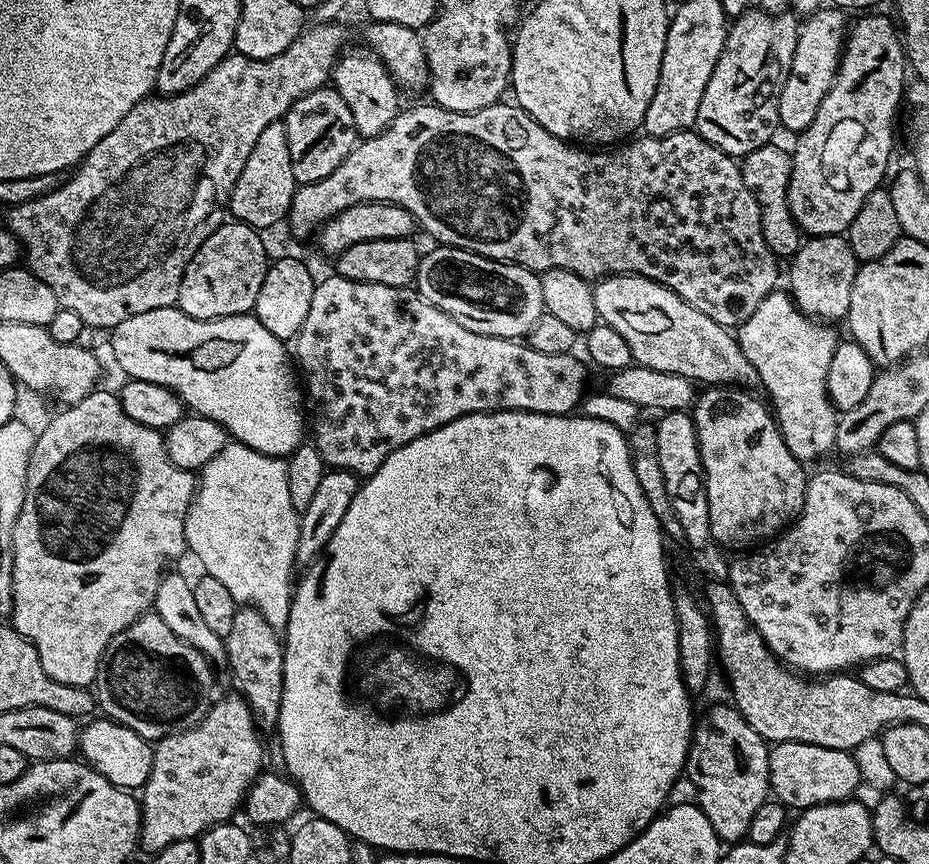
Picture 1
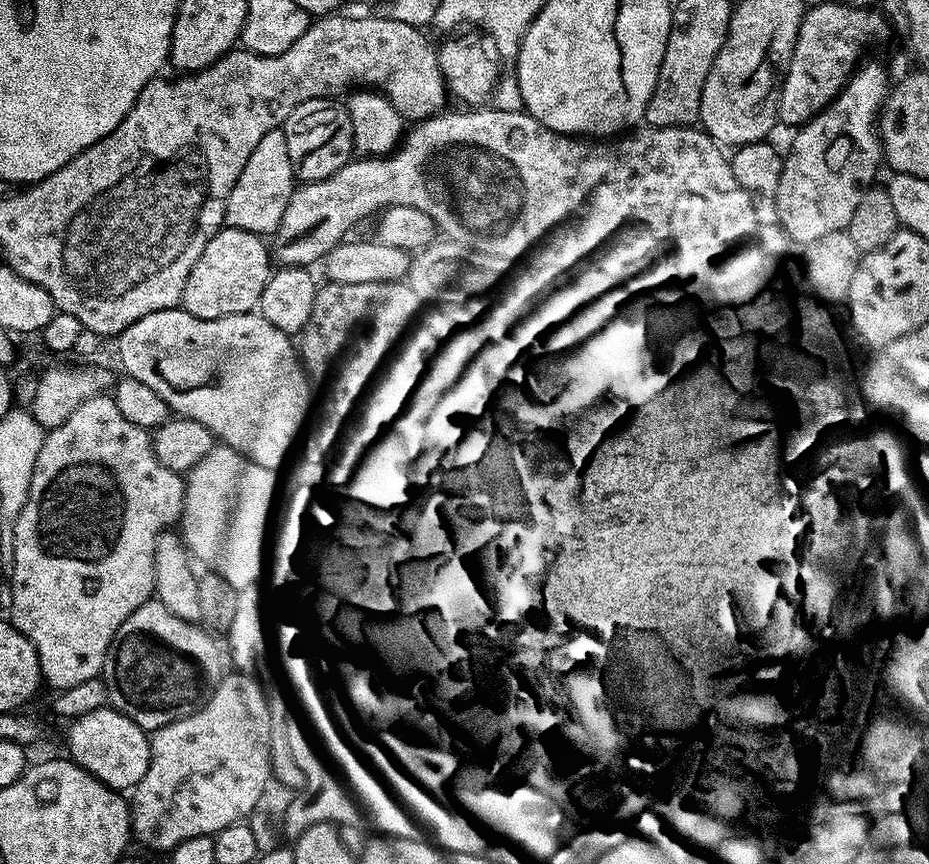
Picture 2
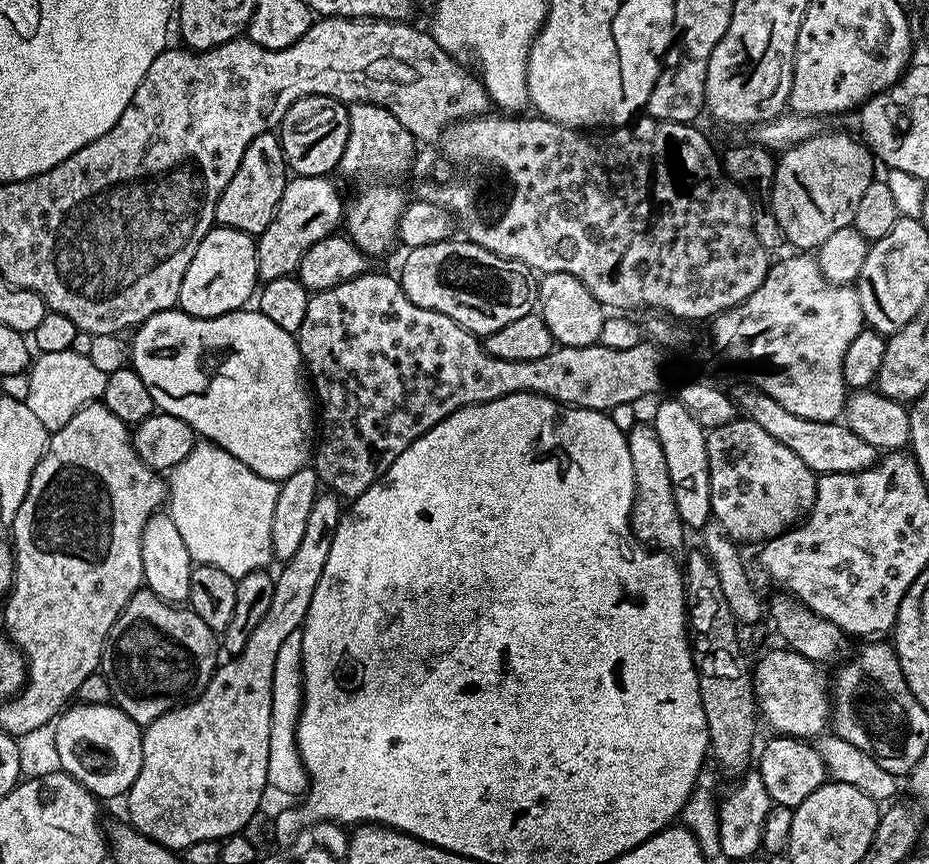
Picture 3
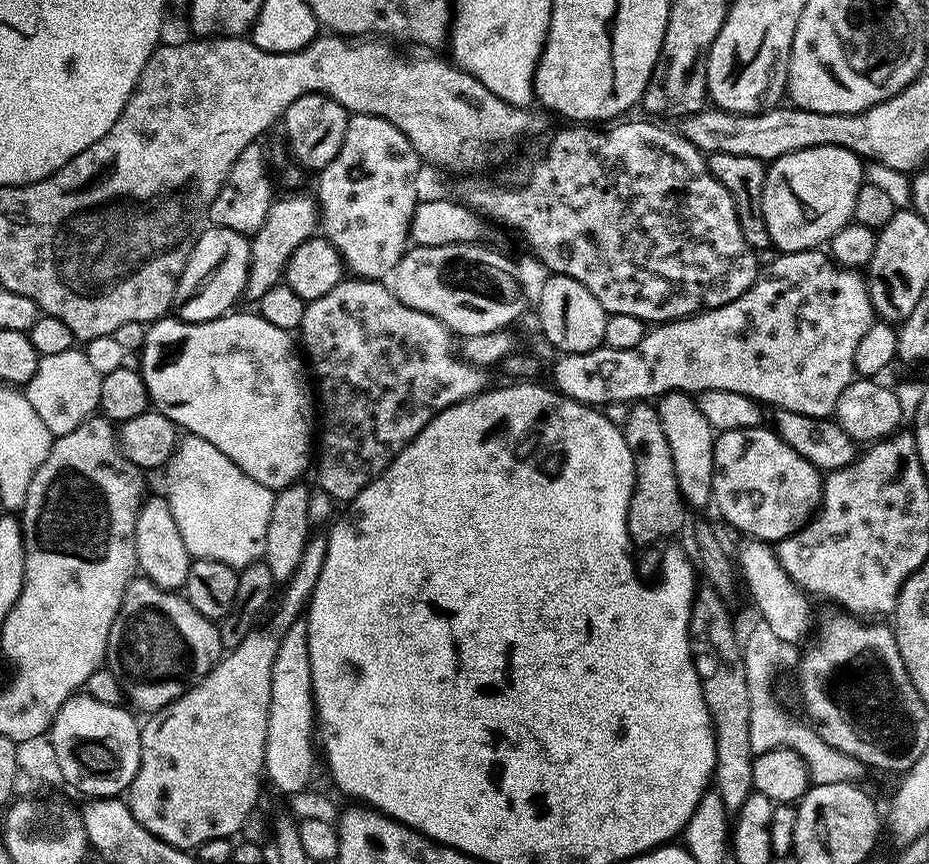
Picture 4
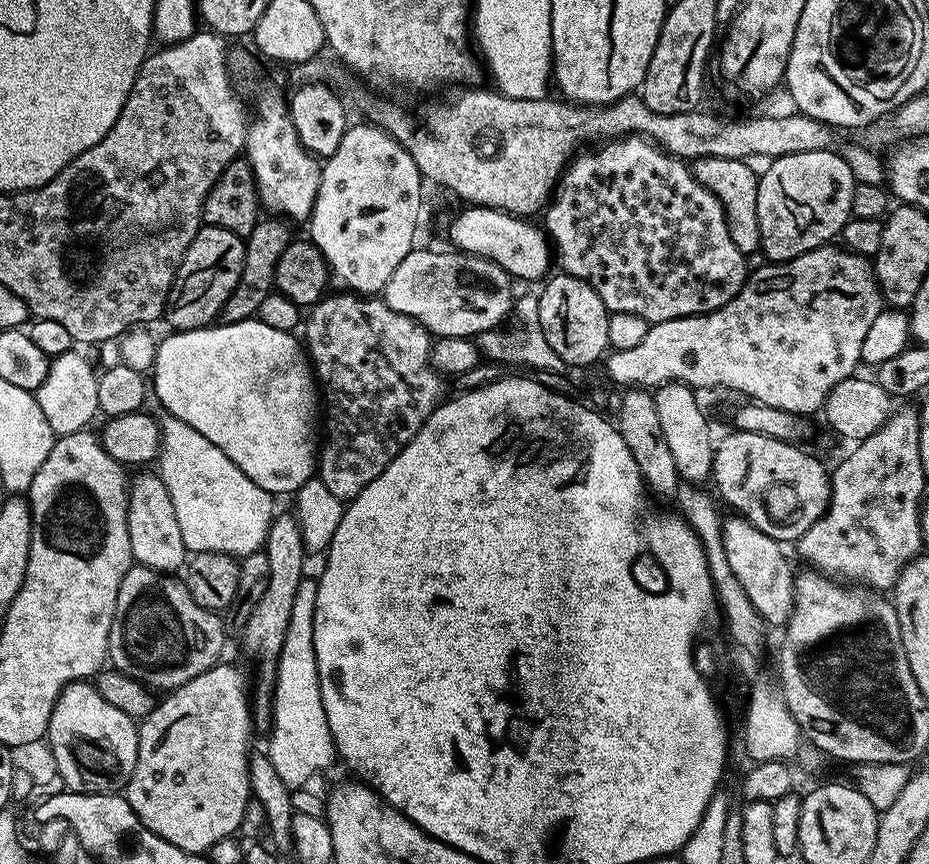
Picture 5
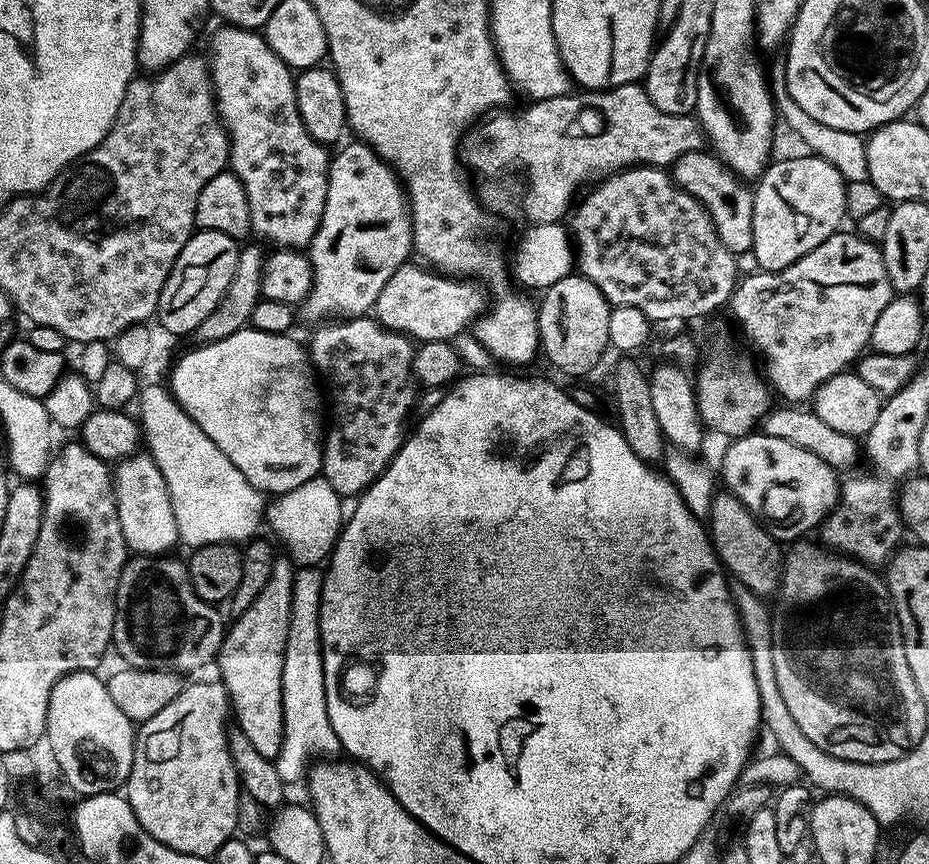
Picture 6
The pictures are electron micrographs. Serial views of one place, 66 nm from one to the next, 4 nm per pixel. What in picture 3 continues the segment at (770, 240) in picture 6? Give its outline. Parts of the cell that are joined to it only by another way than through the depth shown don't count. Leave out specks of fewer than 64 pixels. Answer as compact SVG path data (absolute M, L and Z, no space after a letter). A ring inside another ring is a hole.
M821 131L818 136L811 136L806 142L795 144L793 148L785 148L779 153L776 161L776 173L772 179L770 193L770 211L778 222L781 237L793 244L796 250L815 250L820 247L834 230L842 230L851 225L854 210L858 206L858 198L866 191L866 186L874 178L872 164L874 157L863 142L847 136L849 133Z

